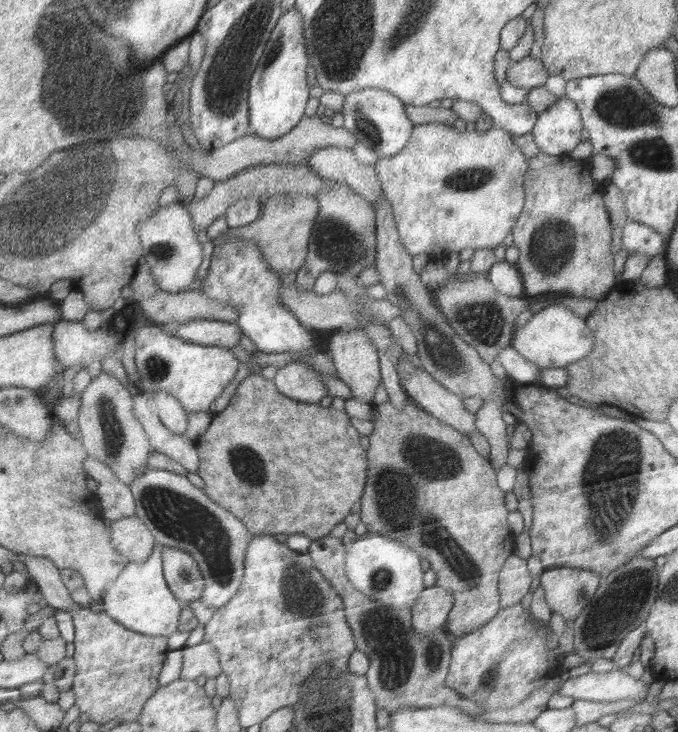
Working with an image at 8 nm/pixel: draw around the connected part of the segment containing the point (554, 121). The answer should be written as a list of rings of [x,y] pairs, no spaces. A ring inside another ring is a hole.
[[[563,98],[538,115],[530,133],[543,153],[558,156],[571,153],[581,143],[582,130],[584,127],[578,105]]]

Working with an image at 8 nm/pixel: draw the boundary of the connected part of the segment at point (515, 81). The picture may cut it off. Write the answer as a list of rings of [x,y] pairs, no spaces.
[[[528,55],[509,65],[506,71],[506,81],[510,81],[514,86],[530,90],[544,85],[550,75],[542,59],[534,59]]]

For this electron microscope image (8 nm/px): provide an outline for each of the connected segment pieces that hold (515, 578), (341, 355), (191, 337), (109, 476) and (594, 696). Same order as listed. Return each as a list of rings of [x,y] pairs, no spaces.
[[[514,552],[500,575],[501,608],[518,604],[530,590],[532,581],[533,572],[528,571],[527,560]]]
[[[364,329],[349,332],[338,330],[328,334],[326,350],[335,357],[337,374],[350,386],[353,386],[354,397],[366,404],[374,404],[378,388],[383,385],[382,352]]]
[[[204,318],[190,324],[172,326],[174,334],[187,342],[204,346],[234,348],[242,342],[242,329],[238,323]]]
[[[90,456],[86,460],[90,478],[98,482],[96,491],[101,512],[107,521],[122,520],[126,516],[136,516],[138,501],[132,491],[133,486],[124,482],[116,471],[103,460]]]
[[[615,668],[609,672],[589,671],[588,673],[567,679],[557,693],[571,696],[575,700],[594,702],[616,702],[617,700],[645,700],[649,686],[641,679],[628,675],[626,669]]]

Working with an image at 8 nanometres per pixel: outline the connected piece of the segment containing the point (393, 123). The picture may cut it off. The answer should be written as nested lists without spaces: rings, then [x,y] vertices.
[[[369,88],[346,96],[341,112],[344,114],[344,127],[358,135],[359,142],[374,147],[380,158],[396,156],[405,150],[417,126],[410,118],[406,102],[386,89]]]

